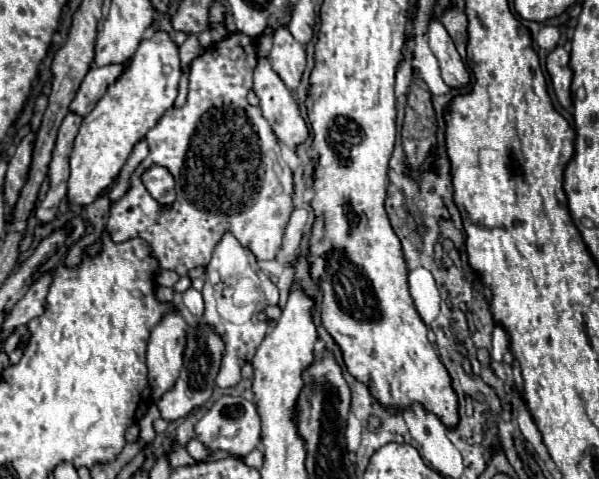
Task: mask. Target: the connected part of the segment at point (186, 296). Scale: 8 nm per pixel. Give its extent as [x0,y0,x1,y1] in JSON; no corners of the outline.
[183,288,203,318]

